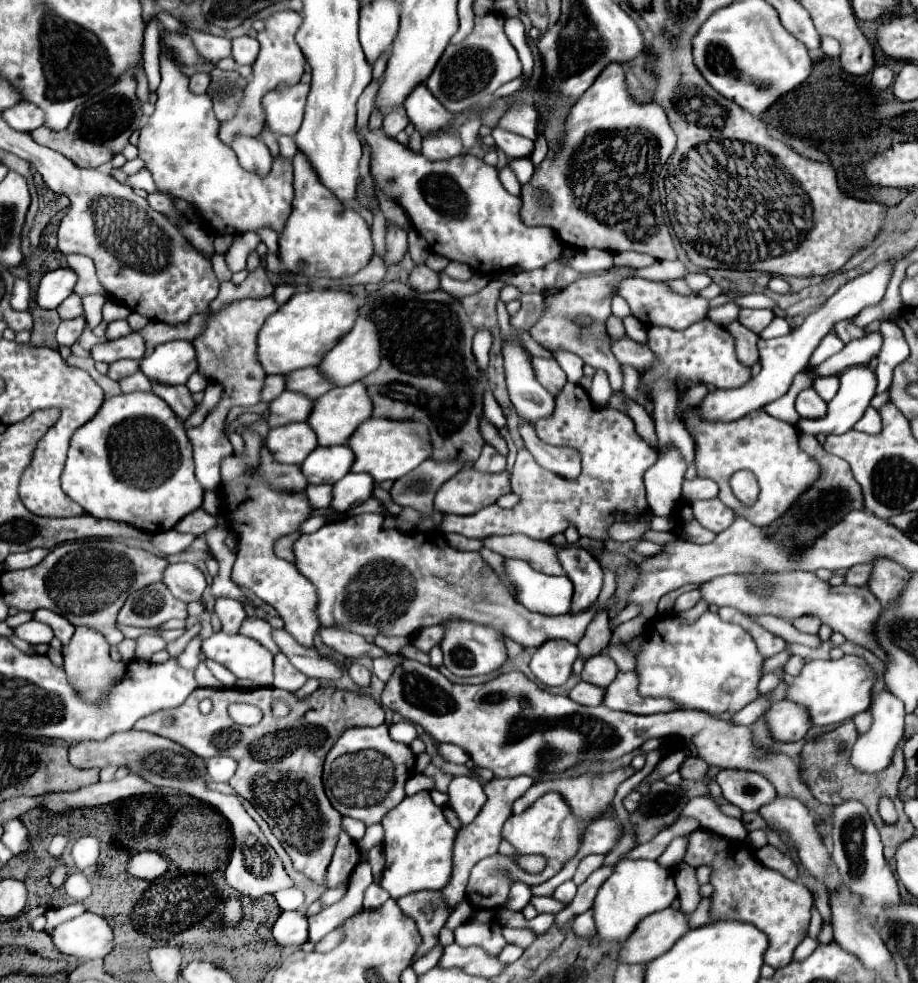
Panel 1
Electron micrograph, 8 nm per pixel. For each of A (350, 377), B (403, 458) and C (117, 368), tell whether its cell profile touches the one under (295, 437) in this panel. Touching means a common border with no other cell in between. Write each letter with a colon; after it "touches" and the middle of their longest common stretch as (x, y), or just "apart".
A: apart
B: apart
C: apart

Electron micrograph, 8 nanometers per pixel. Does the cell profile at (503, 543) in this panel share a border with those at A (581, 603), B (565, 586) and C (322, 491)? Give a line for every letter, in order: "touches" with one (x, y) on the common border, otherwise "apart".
A: touches (559, 562)
B: touches (534, 568)
C: apart

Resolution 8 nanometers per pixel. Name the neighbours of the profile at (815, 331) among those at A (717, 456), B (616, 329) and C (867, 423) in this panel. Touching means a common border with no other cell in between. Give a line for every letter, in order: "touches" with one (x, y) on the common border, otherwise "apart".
A: touches (726, 419)
B: apart
C: apart

